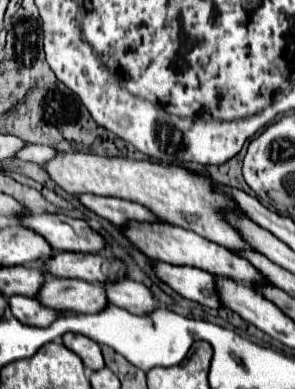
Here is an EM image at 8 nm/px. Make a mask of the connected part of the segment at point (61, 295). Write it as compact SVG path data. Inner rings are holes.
M48 277L36 299L40 299L46 307L58 311L72 309L76 313L98 313L108 305L102 285L60 277Z

